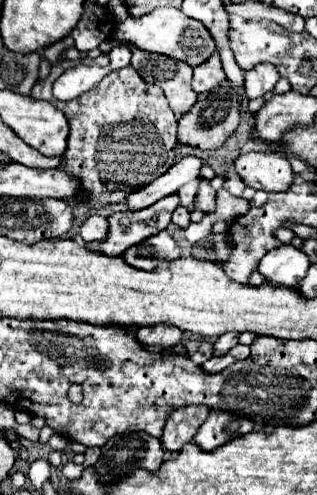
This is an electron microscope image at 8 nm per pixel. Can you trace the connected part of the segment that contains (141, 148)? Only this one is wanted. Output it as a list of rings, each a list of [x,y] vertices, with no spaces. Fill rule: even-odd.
[[[101,53],[97,57],[81,57],[79,61],[57,61],[51,65],[51,73],[47,79],[39,79],[31,89],[31,99],[55,101],[55,107],[65,111],[69,121],[69,139],[67,149],[63,153],[63,161],[57,169],[71,173],[79,181],[79,197],[77,203],[83,203],[87,209],[97,209],[111,203],[121,203],[127,199],[127,185],[115,181],[99,179],[101,171],[113,173],[121,165],[139,165],[151,175],[163,175],[175,163],[175,147],[177,147],[177,119],[169,109],[163,91],[157,85],[145,83],[139,73],[127,65],[119,71],[109,71],[109,75],[95,85],[95,89],[83,93],[81,97],[61,103],[53,99],[51,87],[55,79],[75,65],[99,65],[107,67],[109,57]]]

